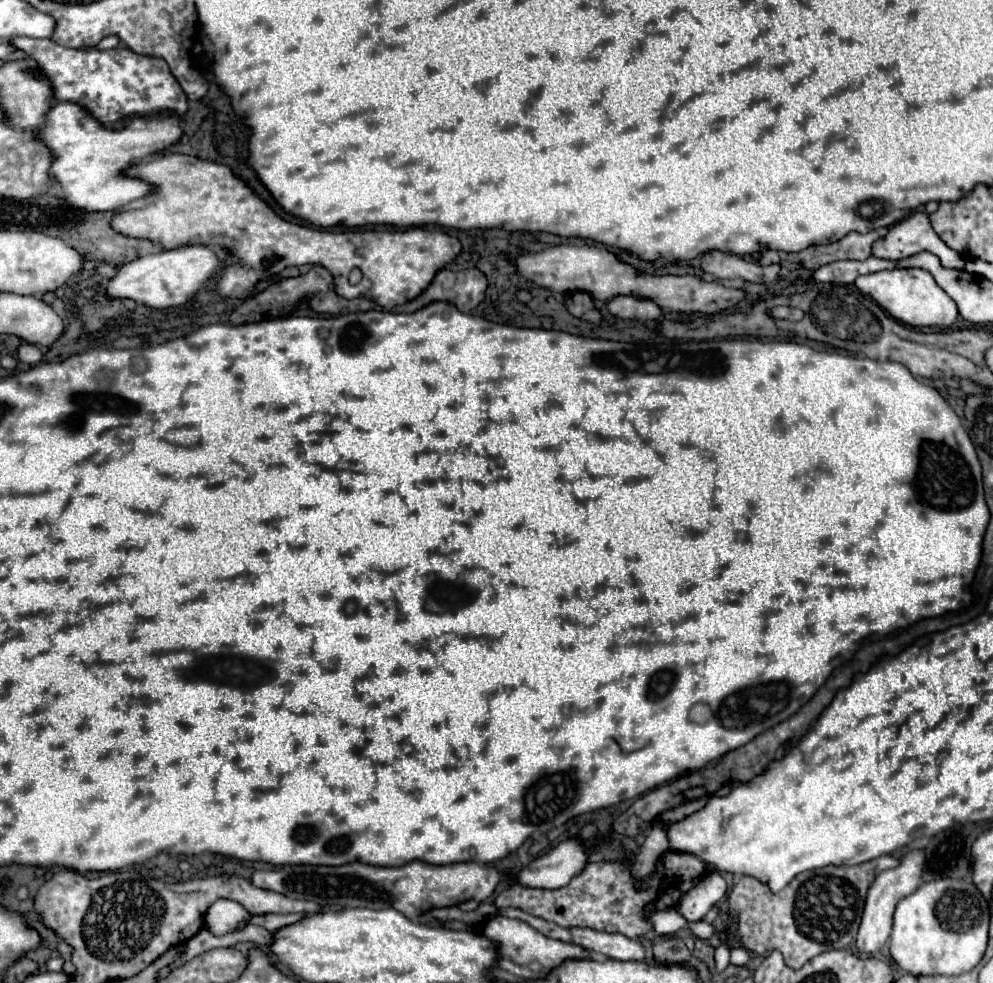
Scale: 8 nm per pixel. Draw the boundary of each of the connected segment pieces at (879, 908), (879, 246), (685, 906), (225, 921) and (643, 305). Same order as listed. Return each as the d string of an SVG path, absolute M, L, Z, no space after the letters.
M909 850L901 858L899 866L881 872L877 876L877 880L873 880L873 884L869 886L869 892L867 892L867 900L865 900L865 908L863 908L863 918L861 918L861 926L859 926L859 934L857 934L857 948L859 948L859 952L865 952L865 954L879 952L881 946L889 940L891 924L893 924L893 910L895 910L897 902L903 896L913 894L917 890L917 886L921 884L923 862L925 862L925 850Z
M923 212L909 214L901 222L893 224L885 238L873 244L873 256L887 260L903 260L917 252L935 254L945 268L963 268L965 260L959 252L953 252L931 228L929 216Z
M713 872L707 874L699 886L683 894L683 898L677 904L677 910L687 918L687 920L701 920L711 906L715 906L727 892L727 884L721 874Z
M215 900L209 906L209 912L205 914L205 922L213 934L233 932L247 918L249 918L249 912L235 900Z
M615 296L609 300L607 308L613 316L627 318L627 320L647 322L647 320L657 320L661 316L661 308L657 304L633 296Z

